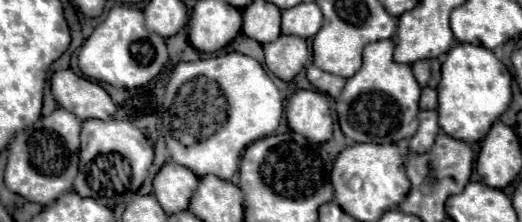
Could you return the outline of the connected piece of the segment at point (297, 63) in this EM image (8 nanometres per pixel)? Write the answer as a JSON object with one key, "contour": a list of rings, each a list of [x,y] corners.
{"contour":[[[280,35],[274,43],[264,45],[266,67],[282,81],[292,81],[308,61],[308,47],[302,37]]]}

